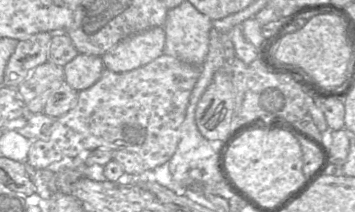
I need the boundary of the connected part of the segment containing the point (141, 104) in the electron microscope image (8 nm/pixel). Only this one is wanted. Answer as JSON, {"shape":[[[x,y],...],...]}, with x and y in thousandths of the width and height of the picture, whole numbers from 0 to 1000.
{"shape":[[[468,255],[361,340],[324,344],[293,321],[265,401],[220,434],[214,495],[155,561],[138,637],[87,675],[73,769],[101,797],[130,797],[183,741],[214,741],[273,698],[386,726],[408,774],[408,807],[479,759],[510,656],[510,594],[524,552],[535,453],[566,344],[569,311],[527,302]]]}

